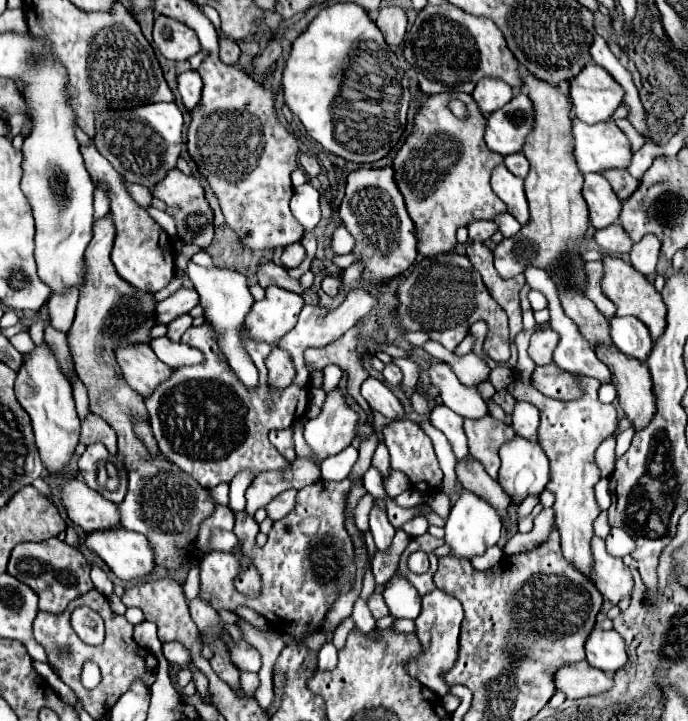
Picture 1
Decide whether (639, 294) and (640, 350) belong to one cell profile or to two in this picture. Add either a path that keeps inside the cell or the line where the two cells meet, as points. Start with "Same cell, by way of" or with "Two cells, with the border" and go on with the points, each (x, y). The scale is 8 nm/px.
Two cells, with the border (616, 315), (632, 315), (633, 317), (638, 318), (638, 320), (644, 321), (649, 326), (650, 334), (652, 335), (653, 341), (655, 341)

